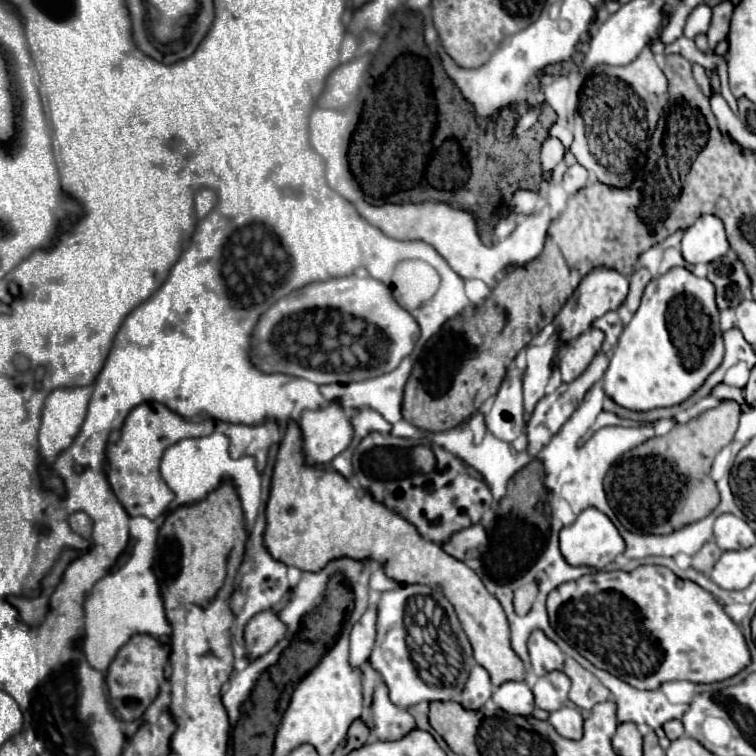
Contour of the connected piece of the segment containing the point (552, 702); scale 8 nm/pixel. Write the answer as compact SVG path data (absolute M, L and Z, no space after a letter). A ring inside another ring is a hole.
M554 671L550 675L544 675L532 687L534 705L552 713L562 707L562 703L568 697L568 691L570 691L570 679L566 679L564 673Z

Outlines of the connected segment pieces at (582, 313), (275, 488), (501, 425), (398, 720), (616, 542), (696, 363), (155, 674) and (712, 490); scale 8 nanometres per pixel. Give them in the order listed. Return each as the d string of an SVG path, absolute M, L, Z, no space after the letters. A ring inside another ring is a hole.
M594 267L576 287L576 291L572 293L572 297L566 301L566 305L560 309L558 313L558 323L556 327L560 329L560 337L562 341L570 341L574 337L578 337L580 333L584 333L588 327L592 327L594 319L602 317L608 311L618 309L628 295L628 277L618 273L616 269L608 269L608 267Z
M294 419L288 421L288 429L280 443L280 451L276 457L270 501L266 505L264 543L266 543L266 549L270 551L270 555L274 555L274 559L286 563L288 567L298 567L300 571L316 573L316 571L324 569L330 561L340 559L340 557L350 557L350 559L358 559L358 561L368 559L368 561L380 563L384 567L386 575L398 583L422 583L422 585L434 587L456 609L462 629L474 649L474 659L490 673L492 685L498 687L506 681L524 681L526 679L524 663L510 645L510 627L508 627L506 613L502 611L502 605L498 603L498 599L486 591L482 579L470 567L466 567L462 561L448 555L438 543L424 539L412 523L408 523L402 515L388 509L386 505L378 503L370 493L366 493L364 497L358 497L352 483L346 477L342 477L338 471L306 465L306 457L304 457L304 449L302 449L302 433Z
M510 367L498 395L494 397L492 409L486 415L486 429L512 443L524 427L524 407L522 407L522 369Z
M382 681L374 691L374 699L366 715L366 725L374 731L376 739L400 739L416 727L416 721L406 709L390 703L388 687Z
M594 507L582 511L570 527L564 527L560 531L560 553L566 559L566 563L570 563L574 567L584 565L584 567L604 569L622 551L624 551L624 539L620 537L618 529L612 525L612 521L602 511L598 511Z
M674 267L646 285L642 303L624 327L610 357L602 391L616 405L630 411L680 405L704 385L706 377L722 363L722 357L724 341L714 285L684 267Z
M134 635L130 641L118 651L114 661L106 671L106 685L110 693L112 707L122 721L136 721L144 715L148 705L156 699L158 687L164 681L164 665L168 661L170 647L162 645L158 639L150 635Z
M722 401L718 407L704 411L700 417L688 421L686 425L672 429L668 435L652 437L646 443L624 453L610 467L604 479L606 497L622 527L642 535L666 535L710 515L716 509L720 497L718 497L716 483L706 475L710 473L712 461L718 455L718 451L734 439L734 433L738 429L738 417L740 417L740 407L734 401Z

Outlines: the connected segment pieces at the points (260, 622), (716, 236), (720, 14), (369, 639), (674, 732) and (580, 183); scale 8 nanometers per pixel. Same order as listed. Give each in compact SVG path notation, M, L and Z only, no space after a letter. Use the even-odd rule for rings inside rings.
M262 611L258 613L248 625L246 625L246 651L250 659L256 659L270 651L282 637L286 635L286 625L274 611Z
M702 215L682 237L682 255L688 263L710 263L730 253L724 223L716 215Z
M730 1L720 3L718 7L712 9L712 23L710 23L710 29L708 29L708 45L710 45L710 49L714 49L722 39L726 39L728 29L730 29L732 11L734 11L734 7L732 7Z
M368 607L362 619L352 627L350 633L350 663L352 667L362 667L376 639L376 607Z
M668 721L668 723L664 725L664 731L666 731L666 737L668 737L670 741L674 741L674 739L678 739L678 737L684 735L684 727L682 727L680 721Z
M576 167L570 169L568 175L566 175L566 191L568 191L568 193L576 193L578 189L586 187L588 183L590 183L588 173L586 173L586 171L578 171Z

